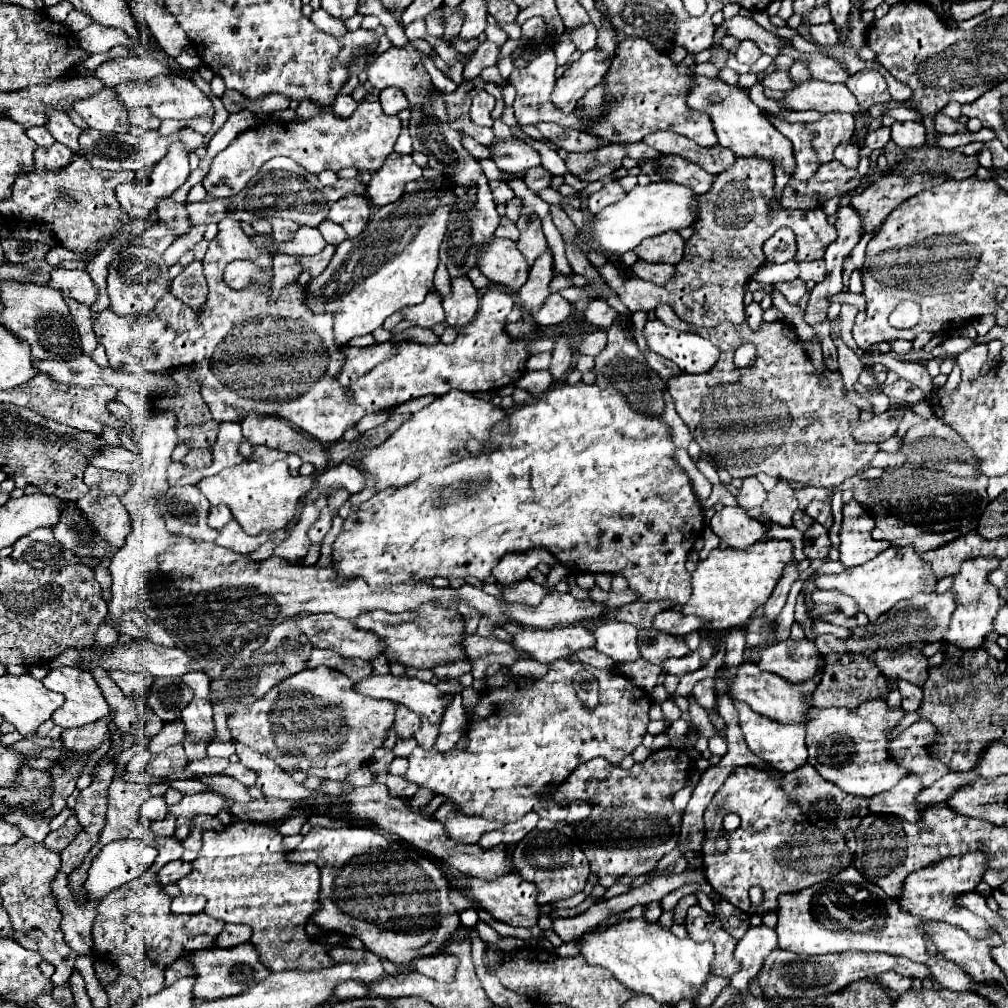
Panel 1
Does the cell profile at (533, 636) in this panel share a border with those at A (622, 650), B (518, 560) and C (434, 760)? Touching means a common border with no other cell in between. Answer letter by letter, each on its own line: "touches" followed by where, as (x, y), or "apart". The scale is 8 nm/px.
A: touches (593, 637)
B: apart
C: touches (557, 659)

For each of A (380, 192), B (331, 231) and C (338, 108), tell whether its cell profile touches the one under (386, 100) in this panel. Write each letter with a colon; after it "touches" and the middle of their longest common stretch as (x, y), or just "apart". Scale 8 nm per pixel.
A: apart
B: apart
C: apart

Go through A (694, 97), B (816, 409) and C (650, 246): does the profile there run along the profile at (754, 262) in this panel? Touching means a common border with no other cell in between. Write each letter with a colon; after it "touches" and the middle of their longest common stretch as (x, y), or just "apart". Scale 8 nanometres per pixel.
A: touches (756, 155)
B: touches (718, 323)
C: touches (683, 253)

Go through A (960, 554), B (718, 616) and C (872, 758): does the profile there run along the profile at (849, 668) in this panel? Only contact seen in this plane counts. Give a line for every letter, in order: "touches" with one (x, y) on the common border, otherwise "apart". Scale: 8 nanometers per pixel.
A: apart
B: apart
C: touches (843, 706)

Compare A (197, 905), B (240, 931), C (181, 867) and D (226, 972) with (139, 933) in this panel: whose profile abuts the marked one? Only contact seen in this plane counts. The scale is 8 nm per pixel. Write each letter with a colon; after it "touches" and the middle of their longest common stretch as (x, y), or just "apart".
A: touches (185, 913)
B: touches (217, 934)
C: touches (156, 879)
D: touches (197, 948)

